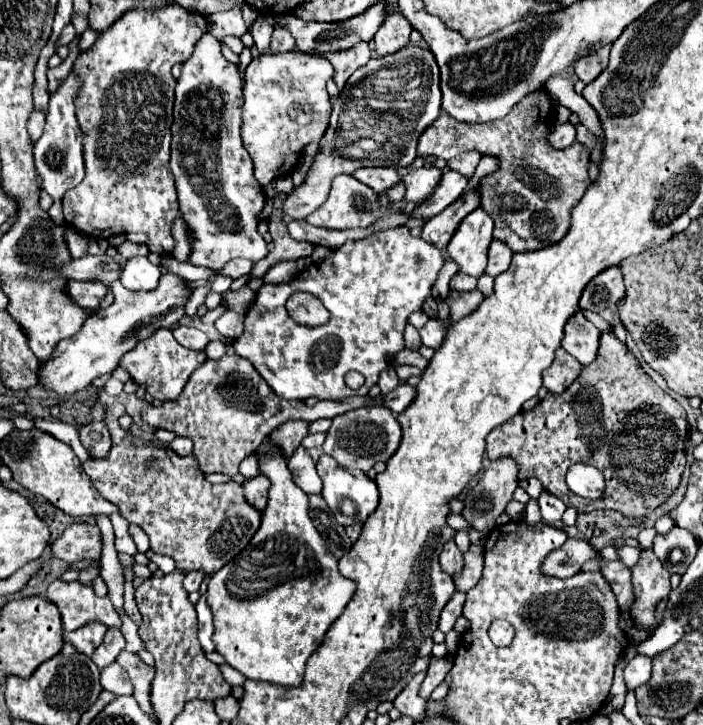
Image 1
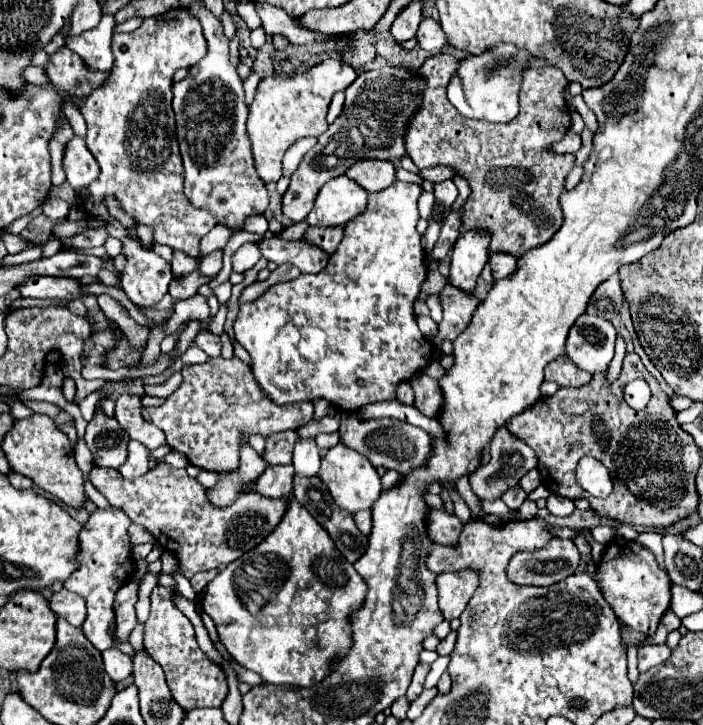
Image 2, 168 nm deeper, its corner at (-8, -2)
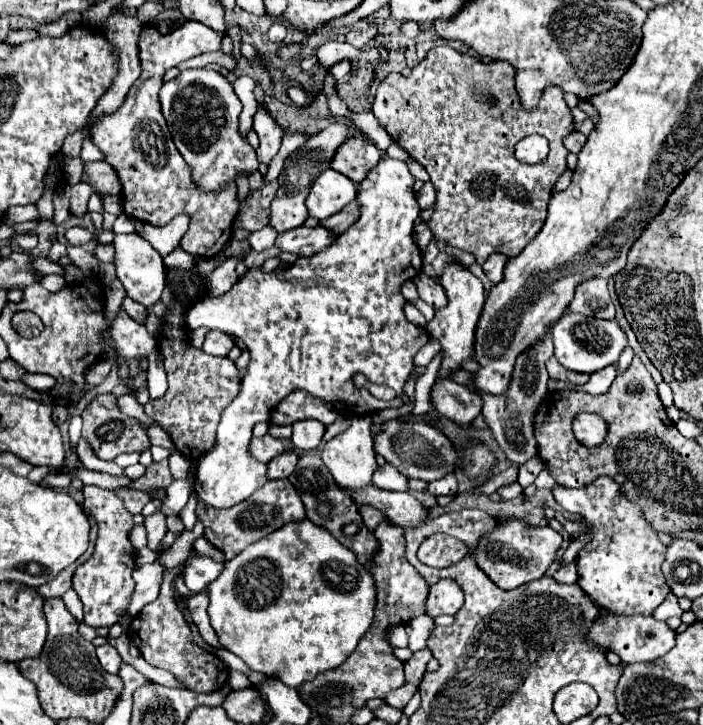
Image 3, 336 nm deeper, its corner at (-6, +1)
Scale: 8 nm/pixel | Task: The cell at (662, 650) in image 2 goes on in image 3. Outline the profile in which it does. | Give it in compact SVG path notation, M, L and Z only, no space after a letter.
M599 606L597 620L587 632L589 644L593 644L601 652L615 652L623 664L635 664L635 662L653 662L667 654L675 646L675 632L665 624L655 620L653 616L623 616L607 612Z

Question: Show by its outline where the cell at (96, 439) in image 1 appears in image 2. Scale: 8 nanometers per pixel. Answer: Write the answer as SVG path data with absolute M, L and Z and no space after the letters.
M97 411L87 425L85 441L89 451L93 453L95 465L99 467L117 469L127 459L129 435L119 427L119 423L113 417L105 417Z

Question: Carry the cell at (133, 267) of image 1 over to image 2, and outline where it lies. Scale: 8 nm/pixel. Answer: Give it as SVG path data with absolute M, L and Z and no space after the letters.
M119 221L107 223L105 229L107 229L109 235L121 239L123 245L125 245L125 251L123 251L123 253L125 253L125 257L127 257L127 265L125 265L125 269L121 271L121 287L123 287L123 291L127 293L127 297L129 297L135 305L139 305L139 307L153 307L153 305L157 305L157 303L163 299L163 295L167 293L169 281L173 279L173 275L171 275L171 265L169 265L165 259L161 259L157 253L145 251L139 241L127 239L127 229L125 229Z

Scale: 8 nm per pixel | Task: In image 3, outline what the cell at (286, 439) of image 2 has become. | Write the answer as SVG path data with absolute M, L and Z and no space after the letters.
M265 434L263 438L251 438L249 456L267 464L273 456L277 456L279 452L291 450L291 448L293 448L291 440L279 440L279 438L273 438L273 436Z

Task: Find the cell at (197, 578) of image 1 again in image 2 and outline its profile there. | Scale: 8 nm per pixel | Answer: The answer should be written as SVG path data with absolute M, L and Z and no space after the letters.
M207 571L207 573L201 573L201 575L195 575L191 579L191 587L195 589L195 593L201 593L205 589L205 585L215 577L215 571Z

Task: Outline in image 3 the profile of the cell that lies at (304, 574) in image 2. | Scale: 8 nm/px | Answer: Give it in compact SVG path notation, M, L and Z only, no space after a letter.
M303 520L301 524L289 524L289 526L285 524L285 528L279 528L277 532L271 532L269 536L261 538L259 542L247 546L233 560L225 562L225 570L209 584L207 592L209 592L207 614L211 618L211 626L215 628L215 632L219 636L219 642L227 650L237 654L251 670L275 676L277 680L281 680L285 686L291 686L291 688L299 688L303 682L313 680L317 674L341 666L345 662L345 658L355 650L361 636L371 626L373 608L375 608L375 580L373 580L373 574L357 560L357 556L353 556L353 552L349 552L349 548L345 548L343 544L337 544L337 540L333 540L333 536L329 536L329 532L325 532L325 528L317 528L317 524L309 524L309 520Z

